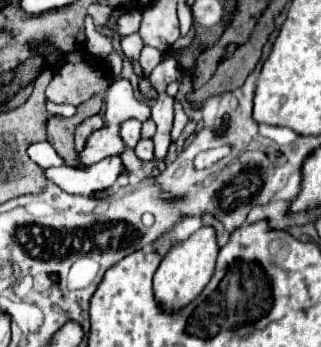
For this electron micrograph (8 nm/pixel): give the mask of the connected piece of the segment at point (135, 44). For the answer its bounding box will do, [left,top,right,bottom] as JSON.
[120,33,143,60]

